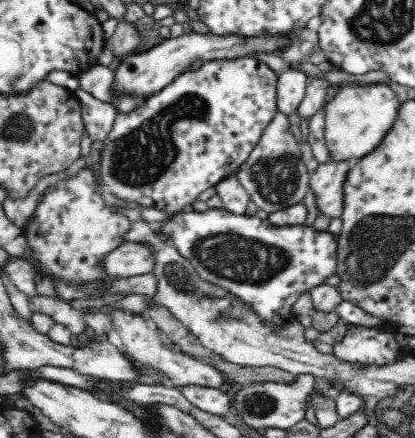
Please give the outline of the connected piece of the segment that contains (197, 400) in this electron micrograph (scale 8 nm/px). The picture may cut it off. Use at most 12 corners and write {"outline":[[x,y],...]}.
{"outline":[[197,385],[180,389],[198,409],[230,415],[230,390]]}

